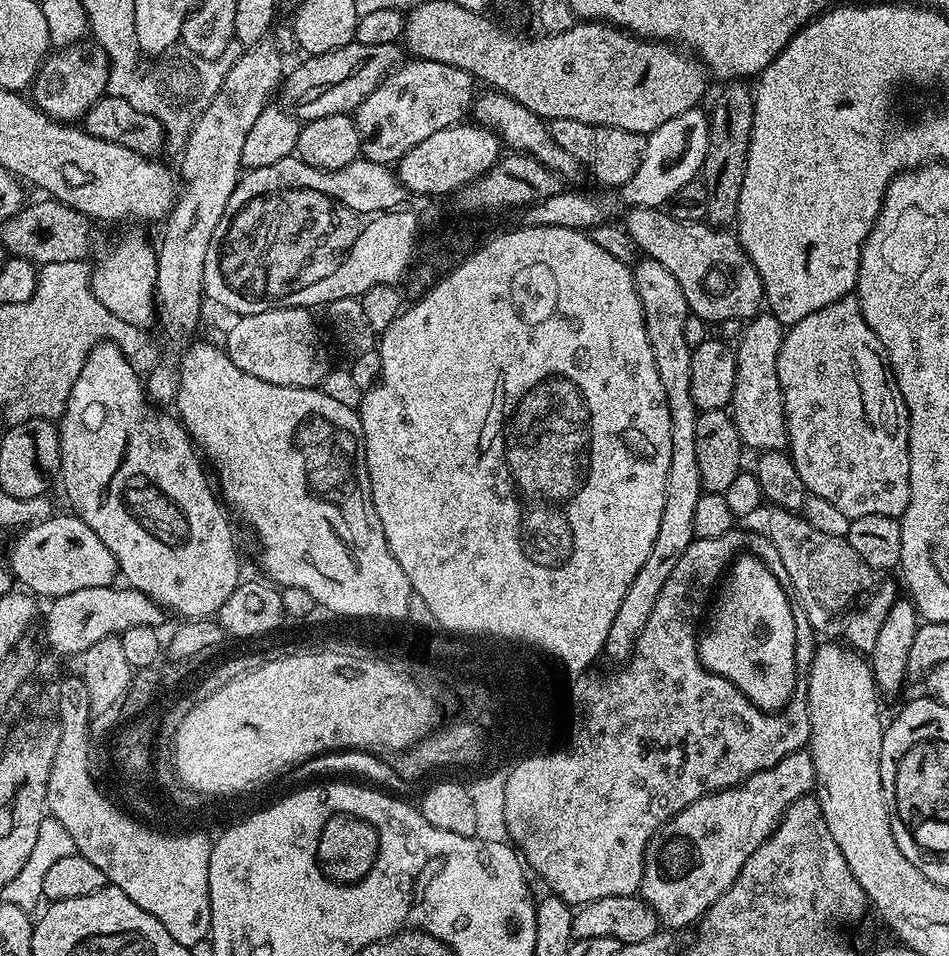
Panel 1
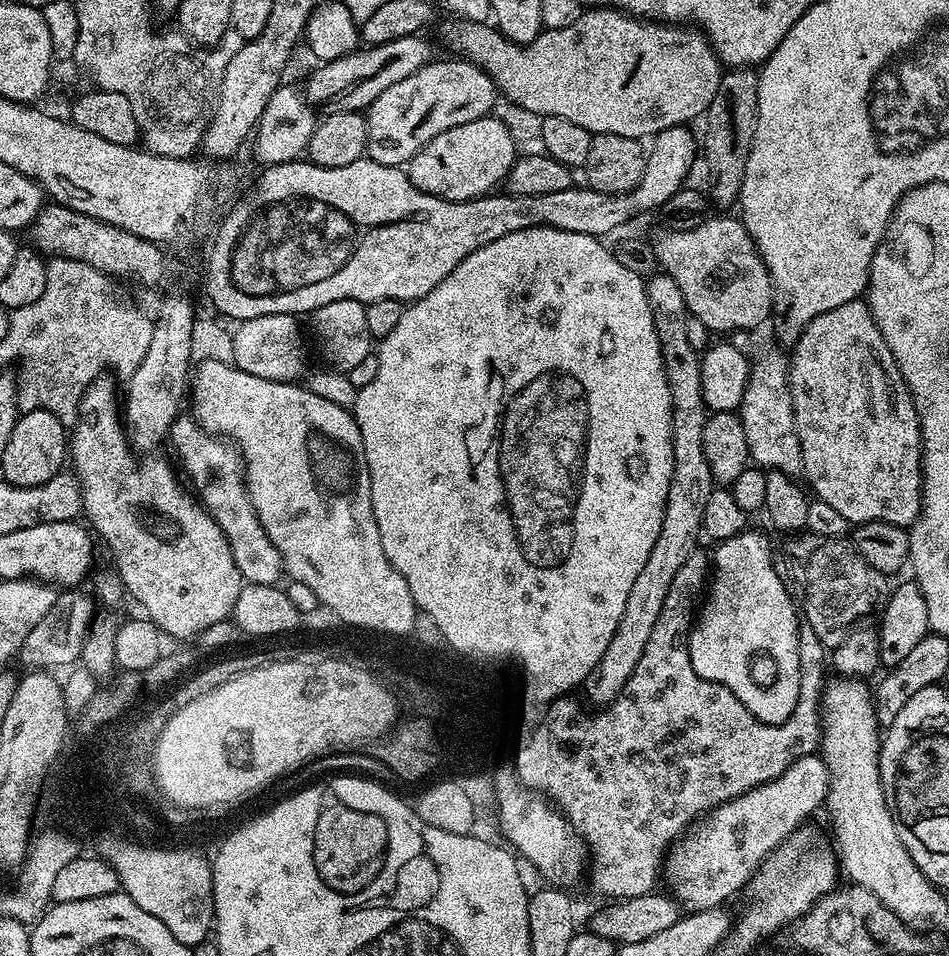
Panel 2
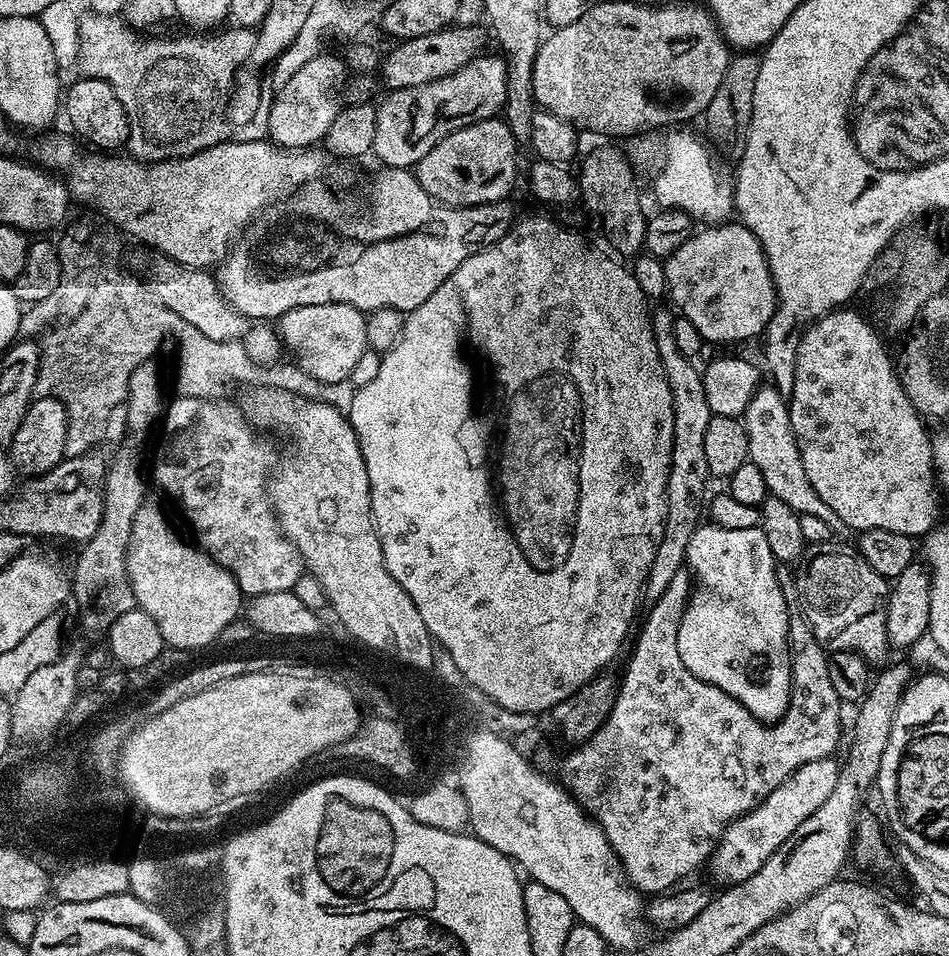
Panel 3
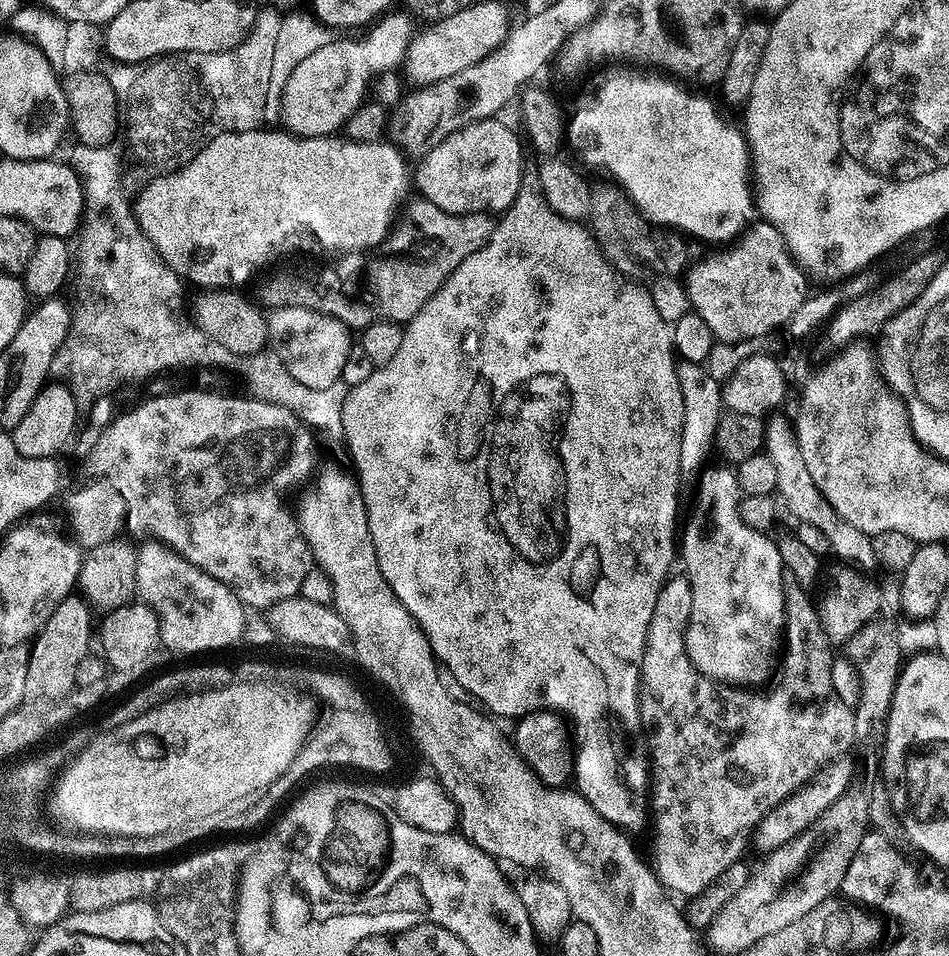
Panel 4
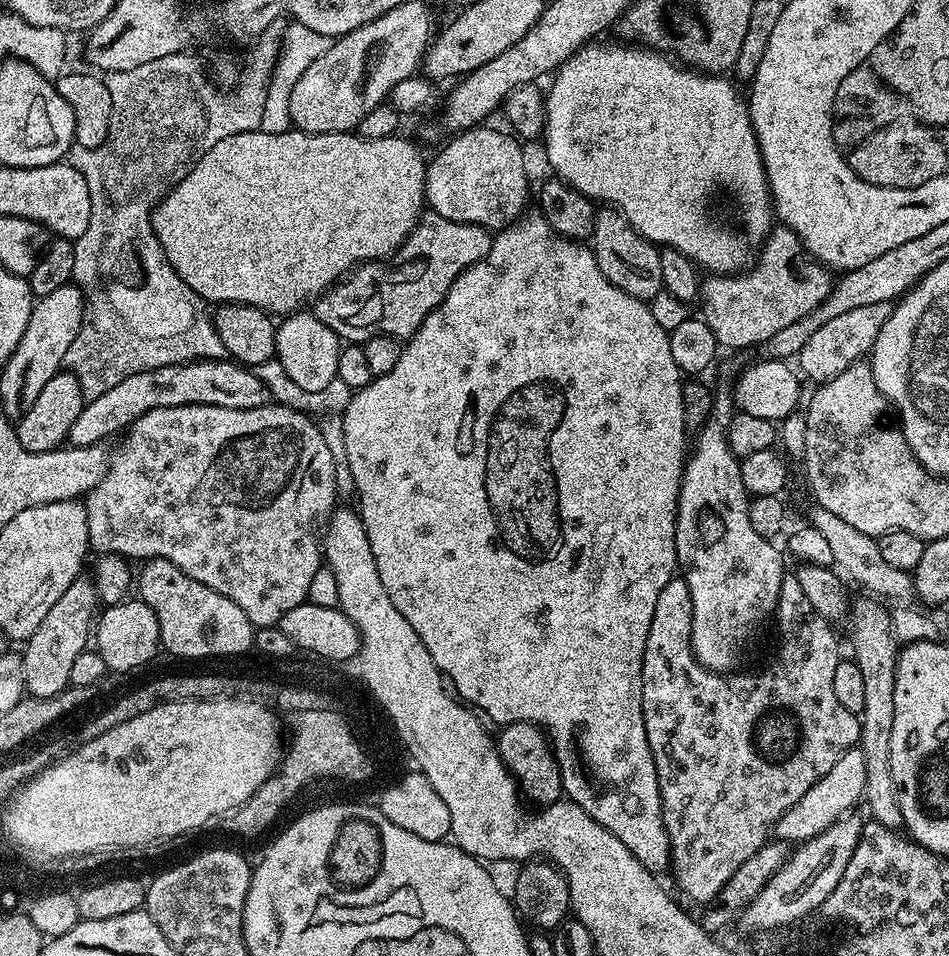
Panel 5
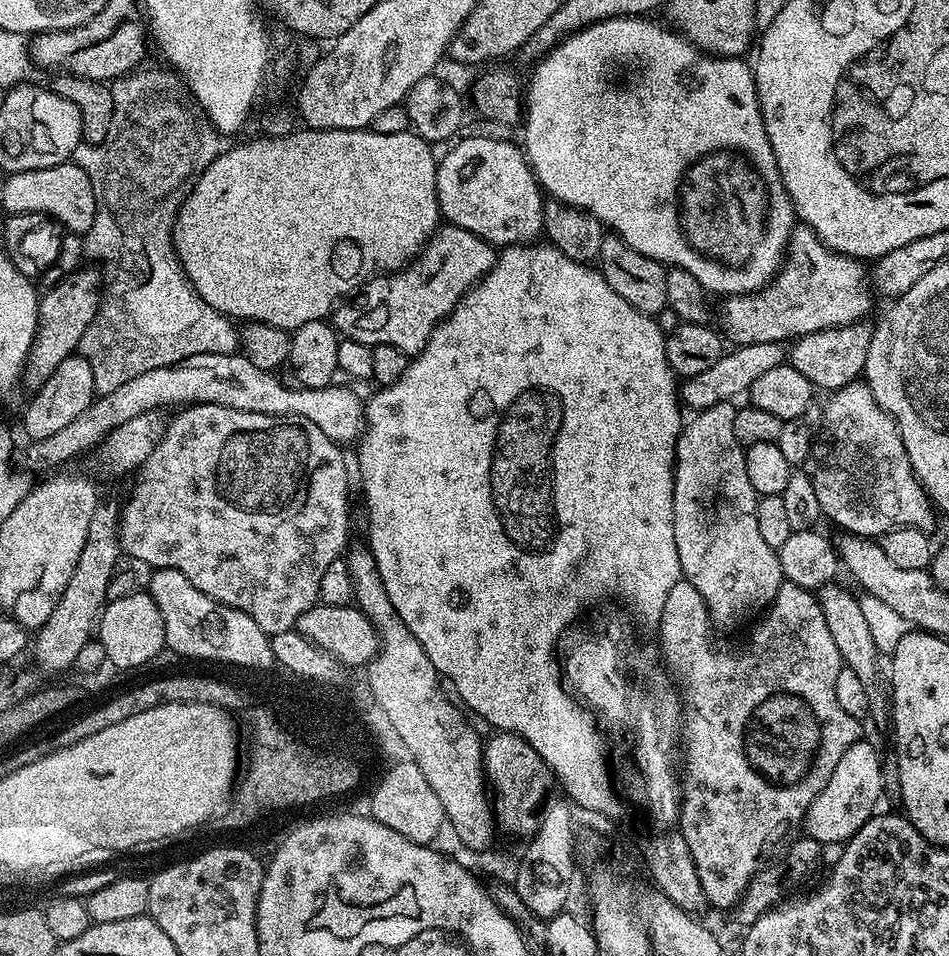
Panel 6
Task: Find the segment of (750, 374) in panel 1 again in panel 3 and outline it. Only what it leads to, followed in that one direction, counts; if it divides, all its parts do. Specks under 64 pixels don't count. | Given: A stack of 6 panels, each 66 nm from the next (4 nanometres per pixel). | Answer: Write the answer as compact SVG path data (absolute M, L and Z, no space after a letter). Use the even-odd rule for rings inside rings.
M761 386L756 389L756 396L743 414L744 429L748 434L748 459L766 478L769 493L782 498L795 512L801 516L814 515L822 518L833 530L841 527L838 514L818 498L818 490L810 486L810 478L806 478L806 466L802 466L802 454L794 434L792 410L785 393L776 386Z

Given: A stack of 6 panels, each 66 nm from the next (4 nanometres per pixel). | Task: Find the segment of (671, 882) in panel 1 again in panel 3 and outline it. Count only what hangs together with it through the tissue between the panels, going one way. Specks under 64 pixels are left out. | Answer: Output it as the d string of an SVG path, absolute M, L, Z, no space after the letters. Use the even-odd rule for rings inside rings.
M829 758L802 765L793 776L786 777L757 808L728 825L716 843L716 851L710 861L710 869L720 886L741 884L743 880L750 879L791 838L794 830L798 830L798 826L802 826L802 822L806 822L806 818L810 818L814 810L826 802L826 798L830 798L841 769L841 765L834 761Z

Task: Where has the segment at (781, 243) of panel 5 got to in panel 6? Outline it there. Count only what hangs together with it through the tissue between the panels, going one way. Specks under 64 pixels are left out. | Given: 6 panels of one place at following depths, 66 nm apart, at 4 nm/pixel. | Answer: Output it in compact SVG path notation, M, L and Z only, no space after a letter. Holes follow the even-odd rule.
M797 223L788 240L788 251L771 284L759 292L729 296L723 301L722 332L733 345L785 342L814 331L863 321L872 308L873 289L865 265L828 248L809 224ZM869 288L869 289L868 289ZM732 340L733 341L732 341Z

